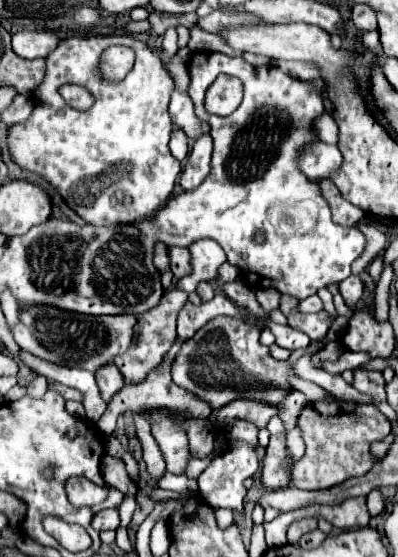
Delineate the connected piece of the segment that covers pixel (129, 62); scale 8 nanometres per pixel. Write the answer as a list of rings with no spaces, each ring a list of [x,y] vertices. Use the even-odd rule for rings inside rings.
[[[126,46],[106,48],[98,64],[100,74],[112,82],[120,82],[120,78],[130,72],[130,66],[134,66],[134,52]]]

